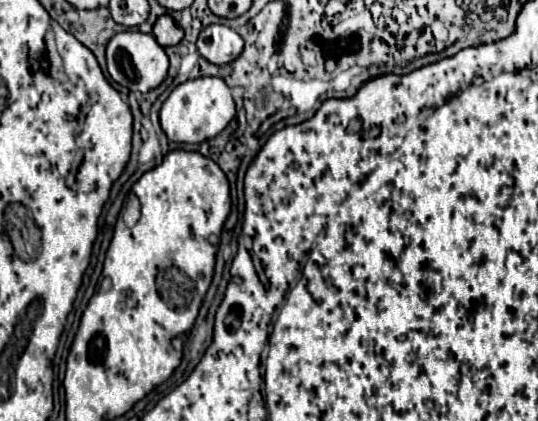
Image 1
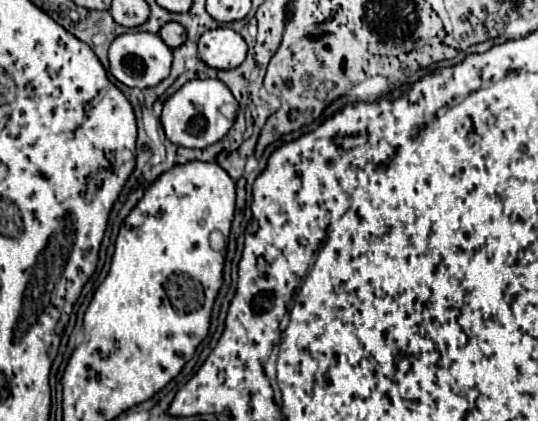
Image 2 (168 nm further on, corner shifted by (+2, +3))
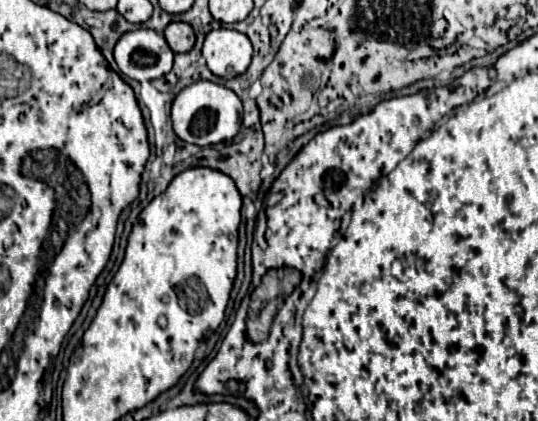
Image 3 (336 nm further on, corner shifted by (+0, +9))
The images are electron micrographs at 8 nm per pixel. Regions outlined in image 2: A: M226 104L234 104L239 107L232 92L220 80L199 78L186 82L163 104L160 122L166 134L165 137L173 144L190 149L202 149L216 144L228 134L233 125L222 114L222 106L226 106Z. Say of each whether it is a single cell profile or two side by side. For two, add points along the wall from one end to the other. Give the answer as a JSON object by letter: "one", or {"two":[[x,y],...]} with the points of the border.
{"A":"one"}

